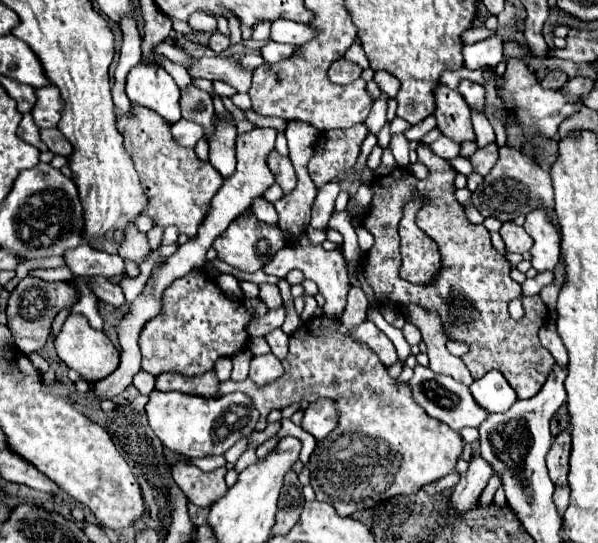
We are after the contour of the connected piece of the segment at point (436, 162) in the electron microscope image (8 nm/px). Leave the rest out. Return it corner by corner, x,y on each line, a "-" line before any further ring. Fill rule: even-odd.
418,144
418,162
430,170
430,176
426,180
418,180
408,168
396,168
392,174
380,176
372,182
372,192
374,192
372,204
362,220
362,226
376,240
374,246
362,258
366,284
374,290
374,296
382,306
404,310
412,304
418,304
426,312
436,312
444,322
444,332
448,340
454,340
452,332
456,330
456,326
458,324
466,326
474,314
474,324
468,324
466,328
458,328
458,332
454,332
454,336
458,336
460,342
468,344
468,352
464,354
464,364
468,366
472,378
478,380
494,368
504,374
504,378
512,384
520,400
532,398
546,382
546,376
550,374
550,368
554,364
552,354
538,340
540,326
544,326
544,322
547,322
549,310
540,296
522,294
522,286
510,278
510,268
506,258
494,250
490,242
490,232
482,224
476,226
466,218
464,208
458,204
454,196
456,170
444,158
430,152
428,144
-
420,186
428,186
430,192
428,204
422,194
412,194
412,198
404,204
404,216
402,216
402,200
410,196
410,188
422,190
-
514,298
520,298
526,310
526,316
520,322
512,320
508,314
508,302

